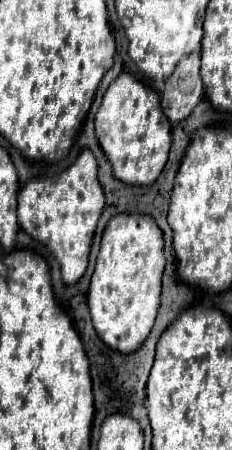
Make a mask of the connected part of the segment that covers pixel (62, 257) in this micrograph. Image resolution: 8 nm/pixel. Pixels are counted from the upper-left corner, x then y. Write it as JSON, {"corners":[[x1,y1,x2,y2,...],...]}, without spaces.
{"corners":[[81,150,77,160,57,176,31,178,17,194,19,226,35,240,45,244,61,264,65,284,75,284,87,270,89,248,97,220,103,212,105,196,97,180,97,162,91,150]]}

